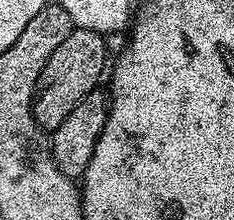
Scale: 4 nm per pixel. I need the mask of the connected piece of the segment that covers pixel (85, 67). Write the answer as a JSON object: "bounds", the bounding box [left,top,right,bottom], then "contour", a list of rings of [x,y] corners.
{"bounds":[34,27,108,131],"contour":[[[76,27],[70,32],[68,39],[64,39],[64,43],[60,43],[60,47],[56,47],[56,51],[52,51],[52,59],[48,59],[48,63],[44,63],[44,71],[40,71],[40,79],[34,89],[34,118],[41,129],[53,131],[56,127],[60,127],[60,123],[64,123],[64,119],[68,119],[68,115],[72,115],[74,108],[93,89],[99,88],[100,82],[98,80],[101,77],[103,80],[108,69],[108,61],[106,65],[106,41],[107,38],[103,34]]]}

